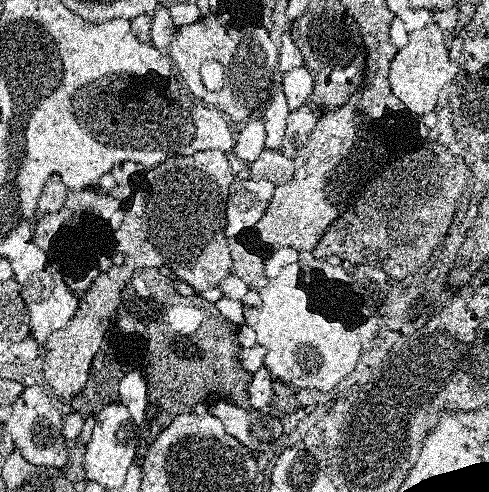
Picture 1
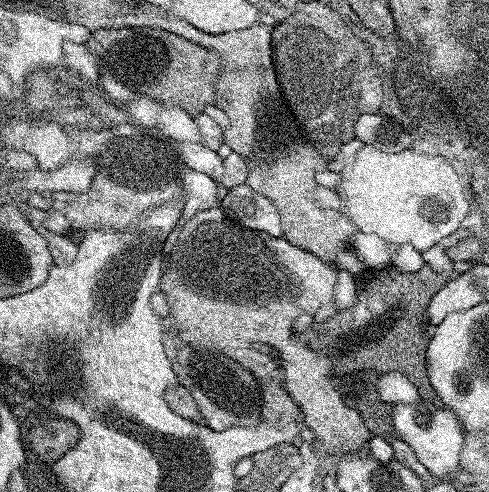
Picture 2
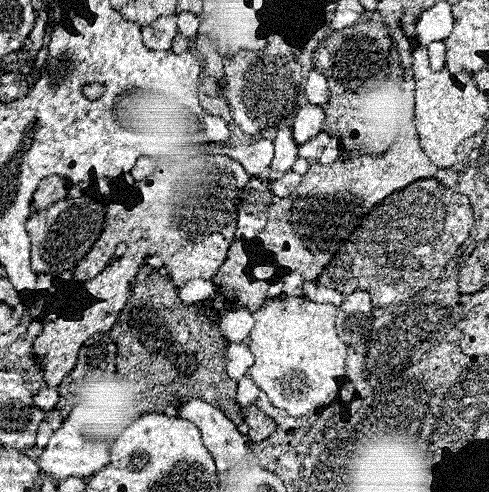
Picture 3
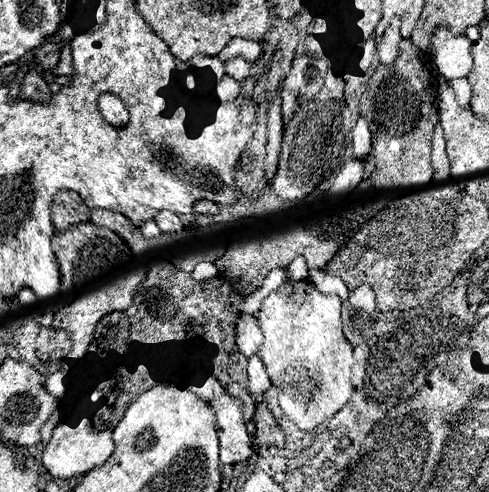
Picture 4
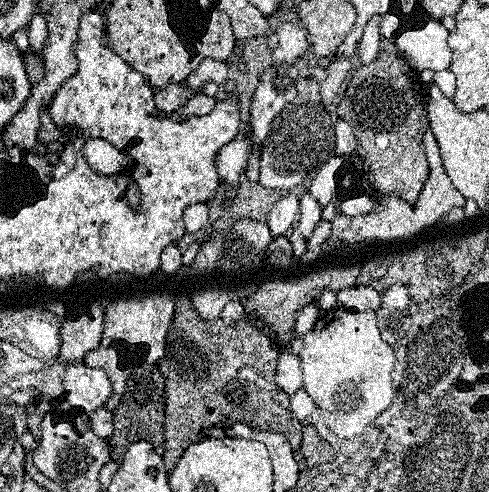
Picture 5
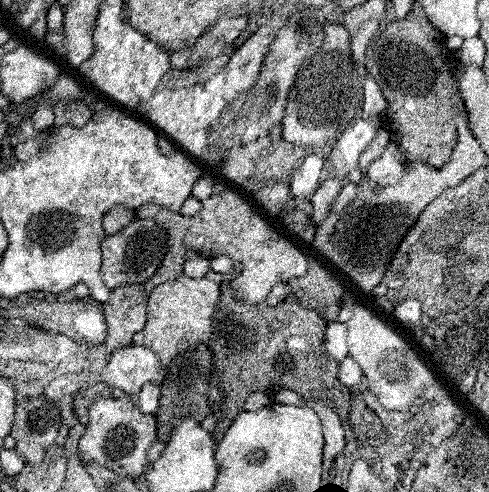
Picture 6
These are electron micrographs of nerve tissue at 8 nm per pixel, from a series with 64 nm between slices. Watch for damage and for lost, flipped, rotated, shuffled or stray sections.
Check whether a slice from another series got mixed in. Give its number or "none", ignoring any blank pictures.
none

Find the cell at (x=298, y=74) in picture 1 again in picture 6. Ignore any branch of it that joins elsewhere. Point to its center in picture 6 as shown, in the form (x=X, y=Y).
(x=346, y=158)

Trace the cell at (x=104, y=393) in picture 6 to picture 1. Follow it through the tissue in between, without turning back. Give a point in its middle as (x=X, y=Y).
(x=7, y=391)

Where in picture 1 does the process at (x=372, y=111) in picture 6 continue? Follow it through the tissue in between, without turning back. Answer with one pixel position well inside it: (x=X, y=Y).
(x=291, y=58)

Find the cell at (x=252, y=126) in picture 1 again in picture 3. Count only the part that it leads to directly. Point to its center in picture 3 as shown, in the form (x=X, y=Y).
(x=253, y=159)

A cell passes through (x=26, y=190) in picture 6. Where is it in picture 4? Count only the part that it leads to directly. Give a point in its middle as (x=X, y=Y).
(x=4, y=156)

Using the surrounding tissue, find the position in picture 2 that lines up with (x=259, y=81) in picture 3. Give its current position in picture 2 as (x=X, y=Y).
(x=133, y=172)

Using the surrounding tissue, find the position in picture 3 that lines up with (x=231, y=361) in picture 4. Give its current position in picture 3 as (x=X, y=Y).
(x=224, y=386)

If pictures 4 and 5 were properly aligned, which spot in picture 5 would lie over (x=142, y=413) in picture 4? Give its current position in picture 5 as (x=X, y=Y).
(x=195, y=461)

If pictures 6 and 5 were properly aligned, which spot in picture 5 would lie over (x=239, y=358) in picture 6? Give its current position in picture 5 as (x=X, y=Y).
(x=192, y=386)

